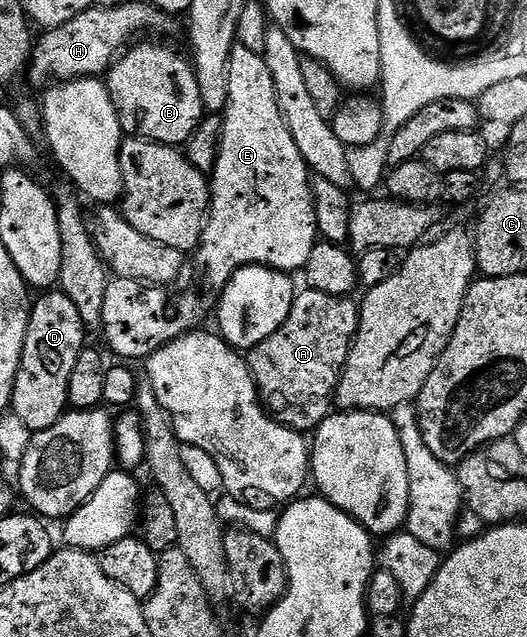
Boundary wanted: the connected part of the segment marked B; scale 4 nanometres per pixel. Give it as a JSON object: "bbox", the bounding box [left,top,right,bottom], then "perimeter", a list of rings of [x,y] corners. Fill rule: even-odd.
{"bbox":[105,40,204,147],"perimeter":[[[146,40],[135,41],[125,53],[114,59],[105,79],[122,133],[159,142],[162,146],[181,147],[196,132],[204,117],[194,67],[172,47],[142,41]]]}

